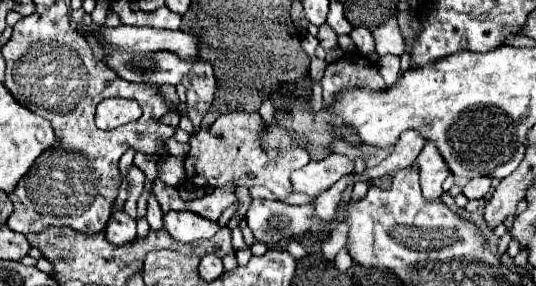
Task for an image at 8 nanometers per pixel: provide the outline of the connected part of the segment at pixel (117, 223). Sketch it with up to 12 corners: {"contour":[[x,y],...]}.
{"contour":[[113,206],[105,236],[115,246],[137,236],[135,220]]}

